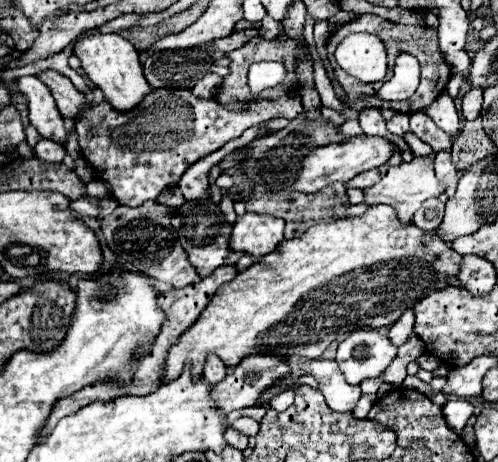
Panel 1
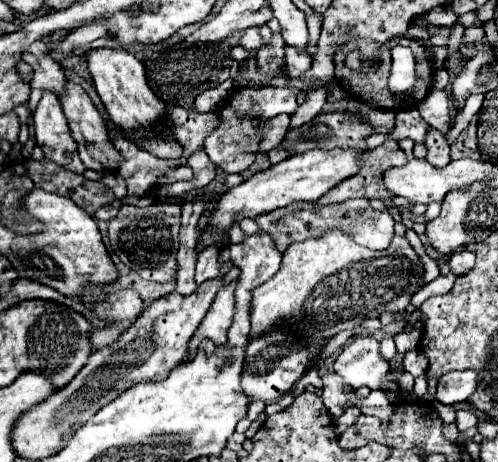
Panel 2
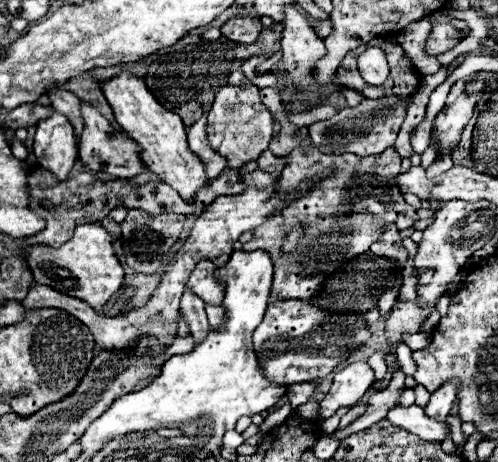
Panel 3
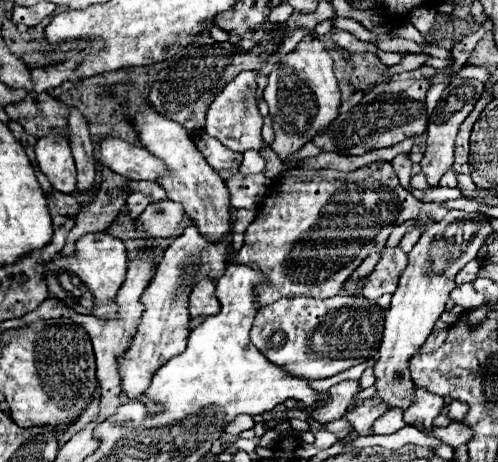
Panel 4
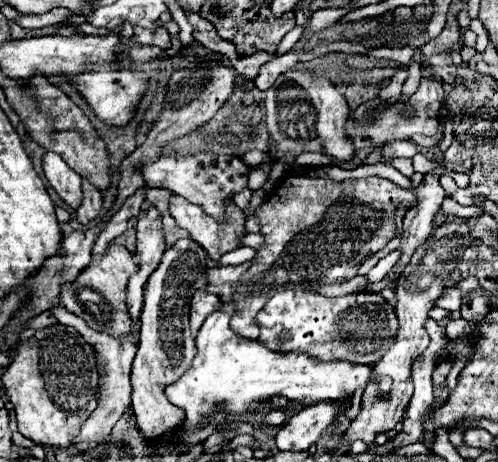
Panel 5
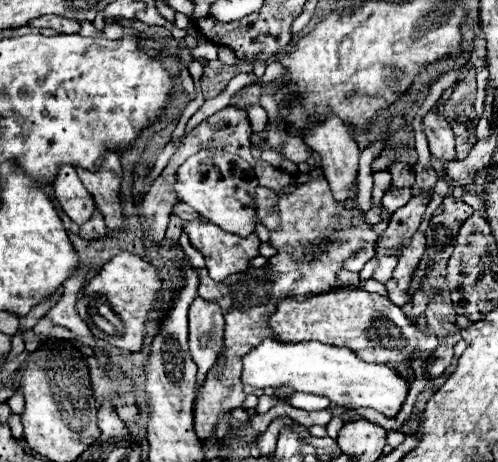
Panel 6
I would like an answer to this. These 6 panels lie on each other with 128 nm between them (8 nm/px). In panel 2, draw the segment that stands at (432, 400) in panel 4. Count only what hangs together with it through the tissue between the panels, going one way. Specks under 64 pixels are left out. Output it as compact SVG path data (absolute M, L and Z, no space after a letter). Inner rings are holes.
M466 370L466 372L450 372L444 374L438 382L438 392L436 400L442 404L454 404L468 400L476 392L476 370Z

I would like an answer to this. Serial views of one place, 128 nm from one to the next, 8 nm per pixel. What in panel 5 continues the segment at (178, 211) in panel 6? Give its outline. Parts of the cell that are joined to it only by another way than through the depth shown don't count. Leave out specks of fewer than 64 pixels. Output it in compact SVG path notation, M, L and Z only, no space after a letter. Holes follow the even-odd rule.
M148 188L144 200L150 202L156 210L166 212L168 210L168 200L170 200L170 192L168 190L162 190L162 188Z

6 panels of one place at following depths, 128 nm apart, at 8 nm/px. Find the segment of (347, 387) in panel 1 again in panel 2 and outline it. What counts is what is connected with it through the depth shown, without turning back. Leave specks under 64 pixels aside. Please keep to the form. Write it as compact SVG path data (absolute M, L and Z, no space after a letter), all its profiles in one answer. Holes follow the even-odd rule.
M334 370L326 372L322 376L322 382L324 382L322 400L324 400L324 406L332 412L334 418L338 418L350 402L352 402L352 406L360 404L360 398L356 396L356 392L350 390L350 388L346 388L344 382L342 382L342 378Z

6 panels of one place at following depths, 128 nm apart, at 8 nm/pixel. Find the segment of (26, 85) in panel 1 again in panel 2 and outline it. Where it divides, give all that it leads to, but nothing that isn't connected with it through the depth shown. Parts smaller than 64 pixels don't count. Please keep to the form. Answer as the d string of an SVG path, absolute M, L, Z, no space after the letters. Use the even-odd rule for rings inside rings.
M42 90L42 98L32 114L36 142L44 148L44 158L64 166L72 160L76 142L72 140L70 128L62 114L64 112L60 108L58 96L50 90Z

